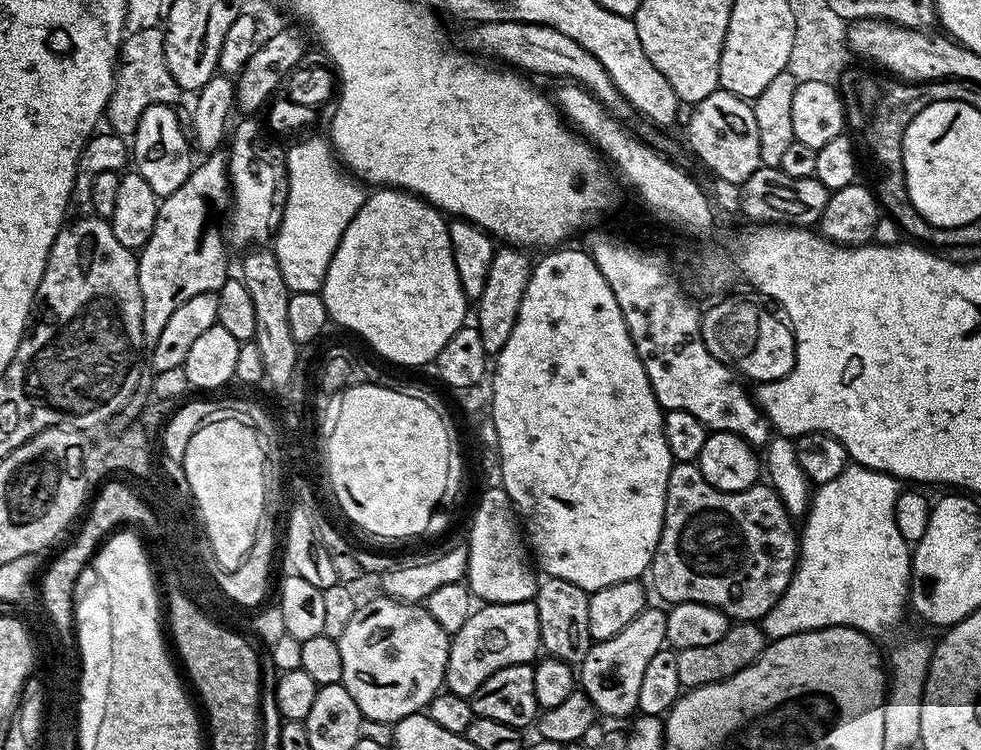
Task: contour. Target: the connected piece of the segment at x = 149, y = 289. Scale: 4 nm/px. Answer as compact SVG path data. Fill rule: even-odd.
M221 148L201 160L178 190L160 200L154 231L137 257L143 338L150 348L178 306L197 294L218 292L230 276L228 244L223 231L213 225L214 208L227 209L230 204L227 151Z

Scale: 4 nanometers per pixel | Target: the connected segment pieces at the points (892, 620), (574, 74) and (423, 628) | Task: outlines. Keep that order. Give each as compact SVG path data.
M849 463L848 467L842 470L842 474L838 474L838 478L834 478L830 482L826 482L825 484L819 485L815 489L816 493L812 496L812 505L808 508L808 517L804 520L804 532L802 528L802 535L799 537L798 540L798 563L796 566L796 572L792 575L792 581L790 582L790 586L788 589L784 591L782 594L782 598L778 598L778 602L775 604L771 610L764 615L763 620L759 621L759 625L762 631L764 631L765 637L769 641L773 640L781 640L782 638L790 638L794 634L802 634L803 632L813 632L814 630L818 630L819 628L857 628L858 631L864 632L868 636L873 638L881 638L880 636L884 636L887 632L892 632L895 630L896 627L899 626L900 623L904 620L904 608L906 612L906 605L909 603L910 600L910 581L912 578L912 554L910 551L910 545L905 542L902 538L902 534L898 534L898 522L894 522L894 502L900 497L902 491L902 484L901 481L897 480L894 476L888 476L885 472L875 472L874 470L870 470L869 468L863 468L861 464L853 464Z
M490 22L489 24L477 23L472 30L473 32L468 36L468 44L473 48L471 49L473 53L484 58L497 56L500 59L497 61L521 73L531 74L533 77L557 76L560 82L579 84L594 98L598 98L601 106L621 122L628 122L628 119L634 116L631 102L616 89L605 66L602 66L594 54L590 54L582 45L579 45L573 38L568 38L566 34L560 33L558 29L544 24Z
M381 598L357 607L346 630L339 638L342 650L342 683L350 690L350 698L358 702L358 710L365 721L395 725L397 721L427 709L444 684L444 671L448 665L450 634L430 618L427 607L419 603Z

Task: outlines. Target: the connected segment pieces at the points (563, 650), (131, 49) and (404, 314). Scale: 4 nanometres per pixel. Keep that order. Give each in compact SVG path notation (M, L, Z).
M544 576L537 583L534 603L538 610L540 647L551 659L565 660L567 664L578 666L592 649L594 641L590 634L588 597L589 593L574 586L574 582L565 582L563 578Z
M160 26L139 28L129 31L120 45L120 54L116 66L116 84L108 99L106 124L117 136L131 138L136 133L138 118L142 110L155 104L179 105L182 89L170 74L166 66L166 46L164 29Z
M380 186L373 194L365 195L362 210L354 214L350 226L346 226L346 234L342 234L342 242L338 242L338 250L334 250L334 258L330 258L330 266L326 270L326 278L322 295L324 305L328 311L329 321L333 325L341 324L344 328L349 328L352 332L357 332L374 351L380 356L385 356L388 360L393 360L396 364L405 364L408 368L416 368L419 364L431 365L436 359L436 355L450 342L450 338L459 328L465 327L464 315L469 315L470 301L462 290L462 282L458 282L458 270L454 266L454 254L450 246L450 234L448 233L449 221L442 215L440 209L432 207L426 200L413 196L411 192L402 192L399 188L389 188Z

